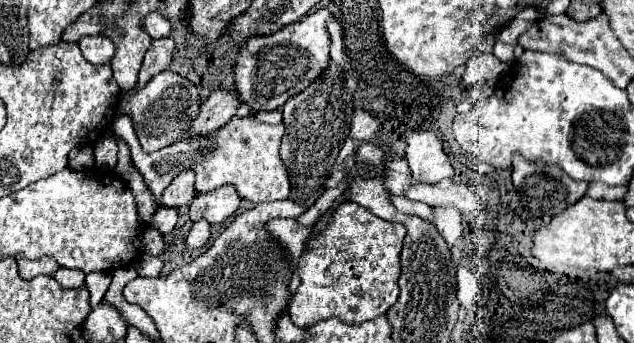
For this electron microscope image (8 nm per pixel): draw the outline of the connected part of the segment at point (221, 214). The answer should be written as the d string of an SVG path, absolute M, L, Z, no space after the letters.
M224 185L210 193L194 197L188 209L188 215L192 223L206 219L210 225L216 225L226 221L238 209L238 205L240 205L240 197L236 189L232 189L230 185Z

